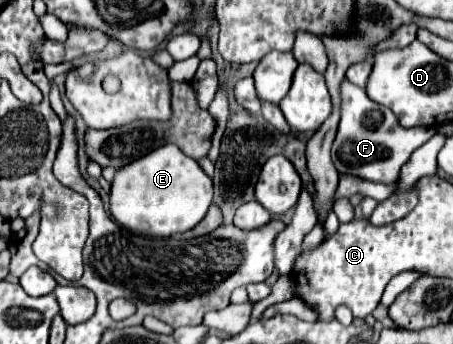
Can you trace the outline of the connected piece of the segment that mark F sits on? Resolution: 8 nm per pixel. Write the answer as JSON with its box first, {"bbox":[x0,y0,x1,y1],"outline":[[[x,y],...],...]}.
{"bbox":[331,79,437,185],"outline":[[[347,79],[343,81],[343,85],[339,85],[339,95],[341,121],[331,149],[331,157],[339,175],[353,175],[387,185],[395,183],[399,179],[401,165],[411,157],[411,153],[437,133],[435,127],[401,127],[391,109],[371,101],[361,87],[351,85]]]}

